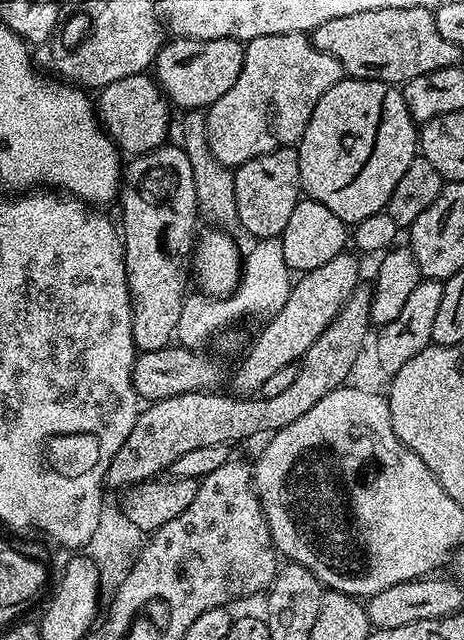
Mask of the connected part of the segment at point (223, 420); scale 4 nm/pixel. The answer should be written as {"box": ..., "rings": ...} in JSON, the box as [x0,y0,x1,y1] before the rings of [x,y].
{"box":[104,285,373,489],"rings":[[[358,285],[347,297],[337,316],[315,337],[315,345],[296,364],[295,379],[287,389],[274,396],[232,397],[215,395],[208,390],[183,393],[150,402],[138,414],[127,441],[119,445],[119,453],[111,457],[111,465],[105,474],[104,486],[127,489],[135,483],[142,483],[162,473],[168,472],[176,459],[183,457],[190,449],[203,449],[203,445],[234,445],[240,439],[252,435],[268,436],[274,431],[282,431],[287,425],[299,421],[311,405],[319,405],[327,393],[342,386],[348,380],[356,355],[370,338],[371,305],[373,289],[369,285]]]}

